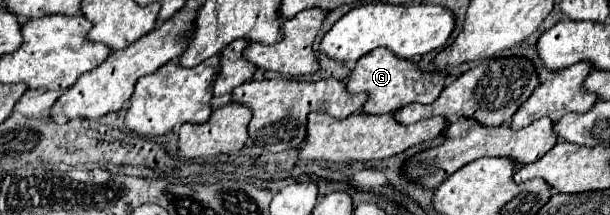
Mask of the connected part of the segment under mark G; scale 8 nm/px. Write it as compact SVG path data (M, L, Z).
M380 48L374 50L366 56L362 56L354 70L350 72L348 80L346 80L346 90L348 94L366 94L366 102L362 106L362 114L392 114L398 108L418 102L418 104L432 104L438 94L442 92L446 84L446 76L438 74L438 72L420 72L412 62L402 60L402 58L394 58L394 54L390 54L390 50Z

